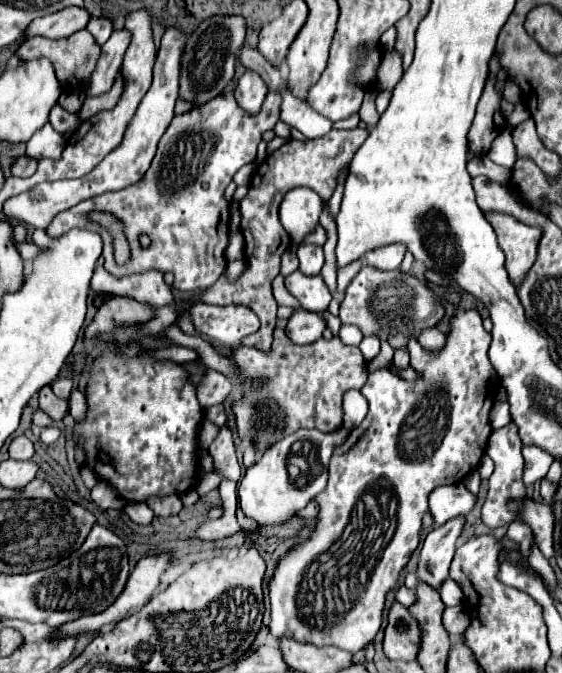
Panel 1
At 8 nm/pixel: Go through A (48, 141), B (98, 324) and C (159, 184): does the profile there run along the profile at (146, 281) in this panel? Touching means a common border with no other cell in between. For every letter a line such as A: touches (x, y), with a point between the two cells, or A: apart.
A: apart
B: touches (132, 297)
C: touches (131, 272)

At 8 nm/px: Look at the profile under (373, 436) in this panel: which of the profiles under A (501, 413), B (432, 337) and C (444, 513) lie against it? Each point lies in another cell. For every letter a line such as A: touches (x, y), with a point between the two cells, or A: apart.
A: touches (489, 416)
B: touches (429, 348)
C: touches (439, 486)

